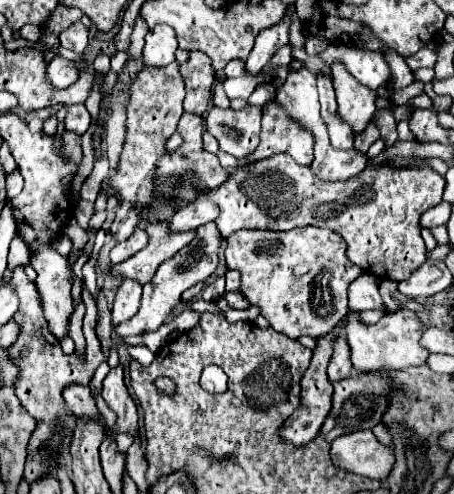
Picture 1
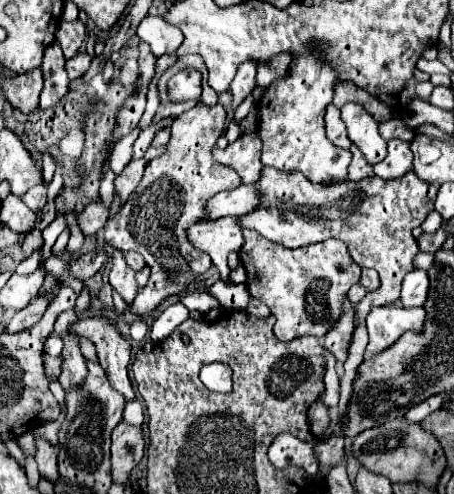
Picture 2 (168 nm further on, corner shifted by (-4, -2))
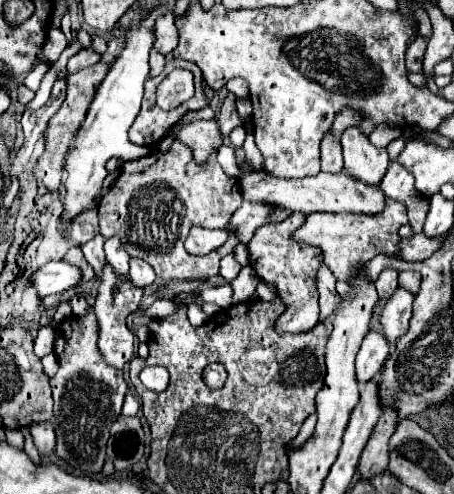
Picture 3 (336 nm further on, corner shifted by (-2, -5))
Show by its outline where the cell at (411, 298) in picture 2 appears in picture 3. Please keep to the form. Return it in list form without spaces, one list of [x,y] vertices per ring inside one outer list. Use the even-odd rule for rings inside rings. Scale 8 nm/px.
[[[398,288],[392,298],[386,302],[380,324],[386,340],[390,342],[390,348],[394,348],[396,338],[408,330],[410,318],[412,318],[412,304],[414,304],[414,294],[410,290]]]

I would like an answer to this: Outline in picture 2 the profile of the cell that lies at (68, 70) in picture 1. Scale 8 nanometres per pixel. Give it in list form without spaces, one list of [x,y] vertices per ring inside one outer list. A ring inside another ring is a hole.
[[[80,51],[76,57],[68,59],[68,61],[66,61],[68,77],[70,77],[70,79],[78,79],[80,75],[84,75],[86,69],[90,67],[90,61],[92,61],[92,57],[90,57],[86,51]]]

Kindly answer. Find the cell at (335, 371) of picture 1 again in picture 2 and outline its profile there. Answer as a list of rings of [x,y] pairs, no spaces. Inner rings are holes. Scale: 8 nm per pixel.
[[[344,297],[342,303],[342,315],[338,317],[336,325],[326,333],[324,337],[324,347],[340,361],[346,361],[348,355],[348,345],[350,345],[350,331],[354,331],[354,309],[348,297]]]

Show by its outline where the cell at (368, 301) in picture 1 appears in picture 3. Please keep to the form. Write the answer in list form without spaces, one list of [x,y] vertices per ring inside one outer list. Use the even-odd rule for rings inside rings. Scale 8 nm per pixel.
[[[368,330],[362,342],[362,348],[358,352],[358,358],[356,358],[358,382],[372,380],[380,372],[384,360],[388,358],[388,348],[390,346],[384,334],[380,334],[378,330]]]

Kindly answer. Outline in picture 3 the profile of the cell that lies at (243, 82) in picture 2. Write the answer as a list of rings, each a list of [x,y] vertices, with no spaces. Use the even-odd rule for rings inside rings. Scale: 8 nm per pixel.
[[[232,92],[224,98],[224,104],[222,104],[220,114],[218,114],[218,118],[216,118],[216,120],[218,120],[220,132],[222,132],[224,136],[228,136],[232,128],[236,128],[236,126],[240,126],[240,124],[242,124],[240,116],[236,114],[236,96],[234,96]]]

